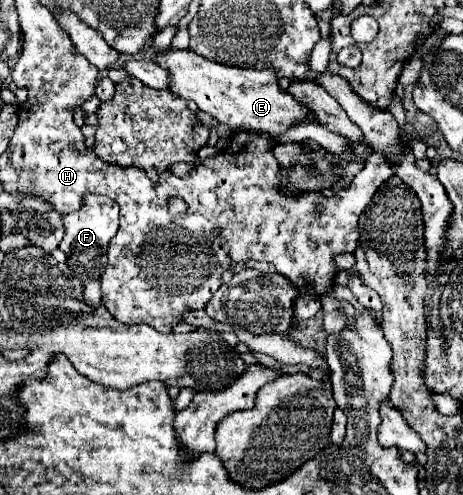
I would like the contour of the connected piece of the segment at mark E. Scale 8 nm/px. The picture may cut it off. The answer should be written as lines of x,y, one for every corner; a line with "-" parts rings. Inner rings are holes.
172,48
166,52
160,52
156,56
156,62
162,68
170,70
172,82
168,88
174,94
178,94
184,100
194,100
202,112
208,112
210,116
214,116
218,122
230,126
232,130
252,130
252,132
268,132
270,136
282,136
296,124
316,122
314,112
306,104
296,100
290,92
278,88
276,70
244,70
244,68
224,66
224,64
212,62
212,60
204,60
192,50
172,50

